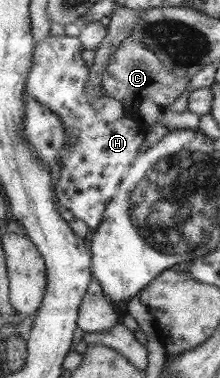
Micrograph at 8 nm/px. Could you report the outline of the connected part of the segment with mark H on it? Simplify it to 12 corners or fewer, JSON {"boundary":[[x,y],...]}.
{"boundary":[[78,37],[34,48],[27,96],[66,145],[59,206],[94,232],[132,170],[145,126],[109,94],[90,98]]}

